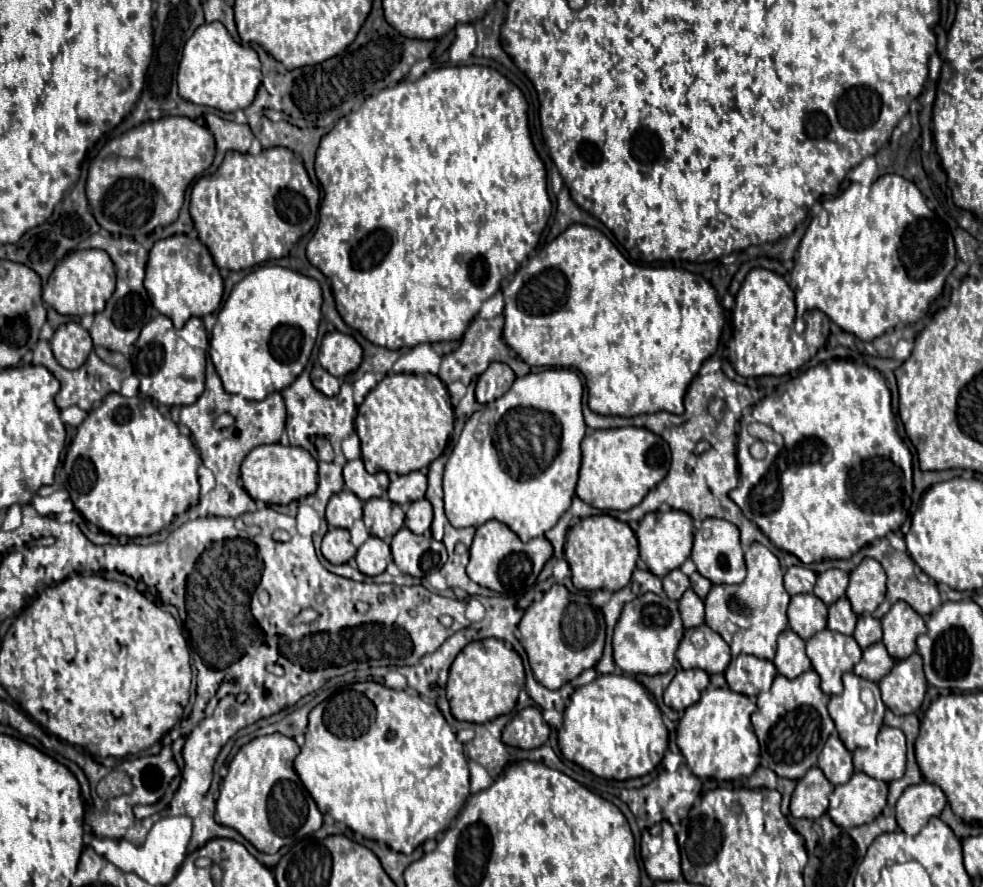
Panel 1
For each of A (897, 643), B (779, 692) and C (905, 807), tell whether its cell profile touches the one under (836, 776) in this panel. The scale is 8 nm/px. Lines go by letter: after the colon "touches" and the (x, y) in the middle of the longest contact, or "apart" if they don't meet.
A: apart
B: touches (823, 747)
C: apart

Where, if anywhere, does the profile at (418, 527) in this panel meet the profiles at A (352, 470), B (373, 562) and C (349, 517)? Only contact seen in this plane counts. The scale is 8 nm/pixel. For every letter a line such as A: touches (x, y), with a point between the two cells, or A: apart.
A: apart
B: apart
C: apart

